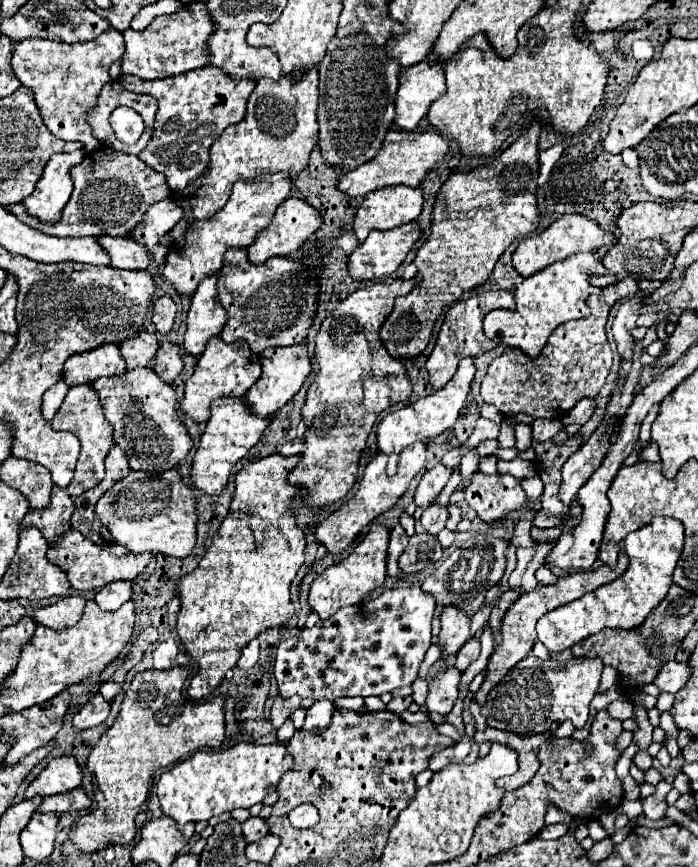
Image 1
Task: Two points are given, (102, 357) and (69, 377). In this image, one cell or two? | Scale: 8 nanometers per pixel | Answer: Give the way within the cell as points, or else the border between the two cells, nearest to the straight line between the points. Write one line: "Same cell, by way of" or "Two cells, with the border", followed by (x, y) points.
Same cell, by way of (87, 372)

